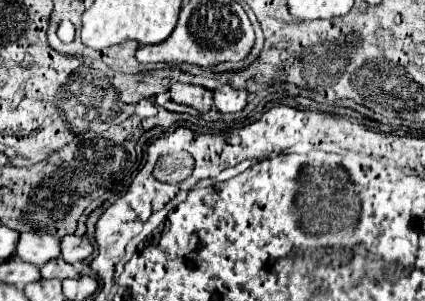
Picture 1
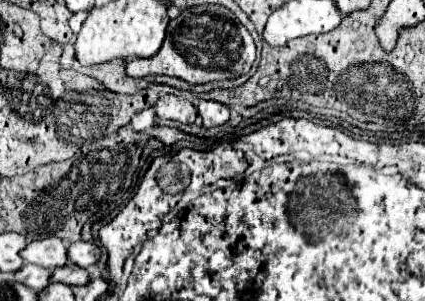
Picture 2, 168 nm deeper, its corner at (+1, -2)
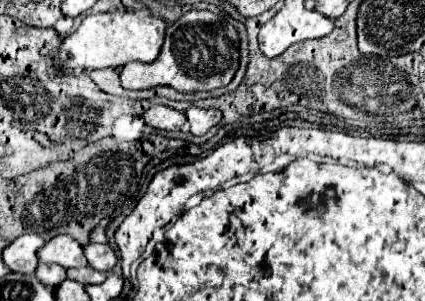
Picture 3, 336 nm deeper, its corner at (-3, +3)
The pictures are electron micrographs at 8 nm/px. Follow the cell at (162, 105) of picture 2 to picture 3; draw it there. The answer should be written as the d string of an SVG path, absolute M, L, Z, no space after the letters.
M153 104L145 114L143 120L151 128L161 128L161 130L179 130L187 122L185 112L179 112L171 106L165 104Z

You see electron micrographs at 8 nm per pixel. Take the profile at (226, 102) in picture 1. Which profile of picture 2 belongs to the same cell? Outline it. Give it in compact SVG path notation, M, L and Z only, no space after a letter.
M199 99L199 101L195 101L195 107L197 107L197 115L201 117L201 125L205 129L223 125L229 119L229 109L225 105L215 103L215 101Z

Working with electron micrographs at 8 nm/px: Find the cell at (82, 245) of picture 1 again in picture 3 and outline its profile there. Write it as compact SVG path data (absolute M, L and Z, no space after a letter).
M87 244L83 250L89 266L99 272L107 272L117 264L117 256L109 244Z

